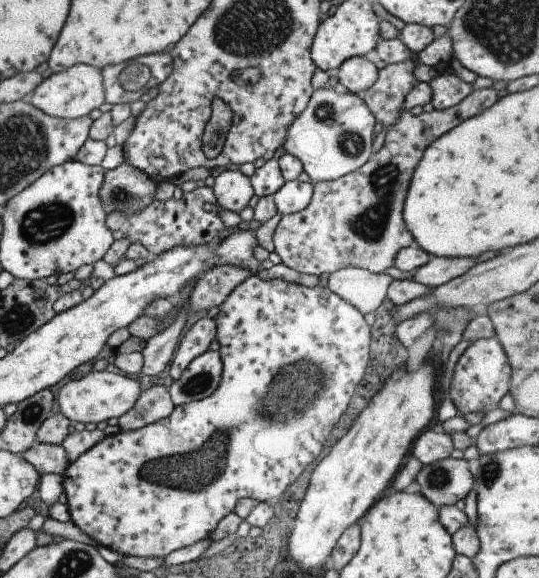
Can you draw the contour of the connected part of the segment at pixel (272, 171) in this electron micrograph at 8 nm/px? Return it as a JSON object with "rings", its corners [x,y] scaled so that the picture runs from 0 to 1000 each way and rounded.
{"rings":[[[525,254],[514,258],[499,277],[473,292],[469,301],[460,308],[468,322],[468,334],[479,343],[510,336],[525,320],[516,277],[527,268]]]}

